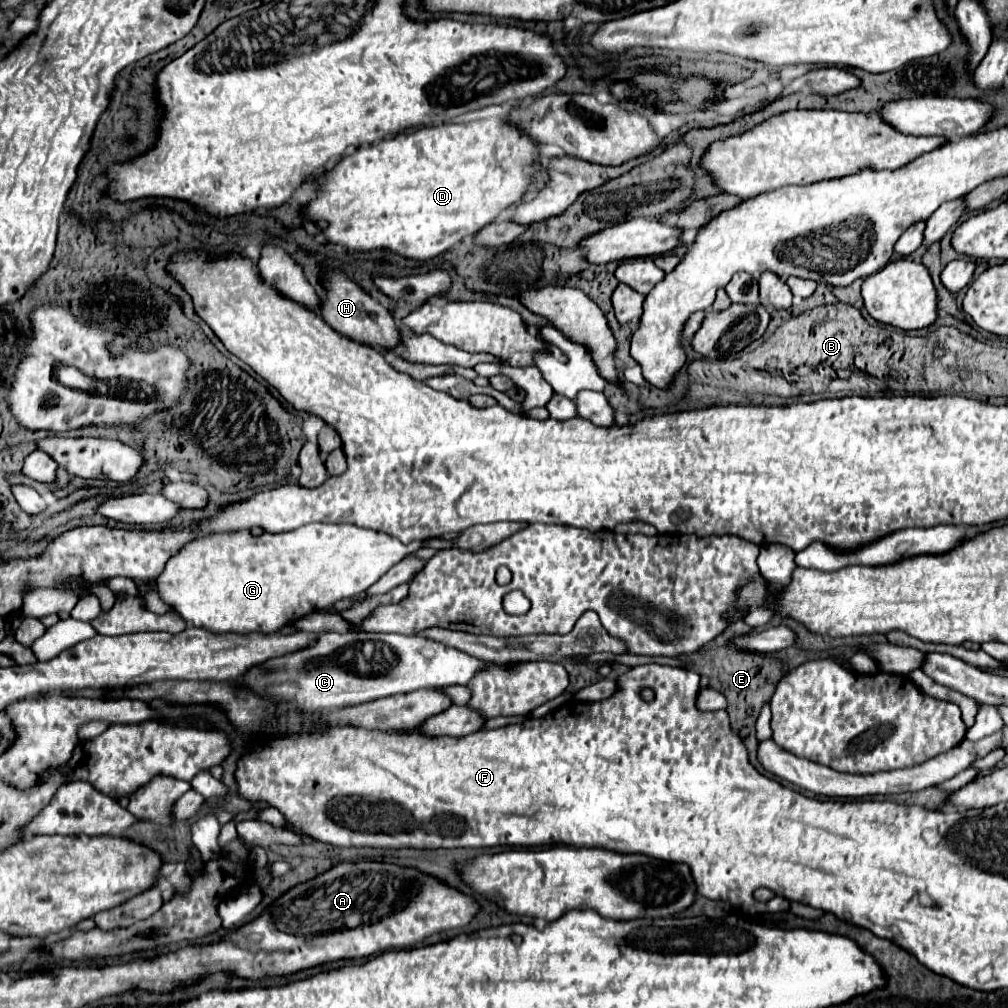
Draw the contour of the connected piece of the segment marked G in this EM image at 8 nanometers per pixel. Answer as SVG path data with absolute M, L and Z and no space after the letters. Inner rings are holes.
M308 524L308 526L300 526L298 530L290 530L290 532L282 532L282 534L270 534L270 532L264 532L260 536L252 536L250 530L236 530L234 534L208 534L206 538L196 538L194 542L188 542L186 546L182 546L182 550L178 550L178 554L174 554L162 574L156 578L156 590L160 594L160 598L178 610L178 614L198 626L198 628L206 628L210 632L236 632L236 634L250 634L250 632L264 632L264 634L270 634L270 632L276 632L280 630L282 626L288 626L292 622L296 622L298 618L310 614L310 612L322 612L326 610L328 606L332 606L334 602L338 600L344 600L344 598L354 598L358 594L362 594L364 590L368 590L372 584L376 584L396 562L400 562L404 556L416 552L422 548L424 542L410 542L410 544L402 544L398 542L398 538L390 538L390 534L386 532L378 532L378 530L366 530L366 528L360 528L360 526L348 526L348 524Z

